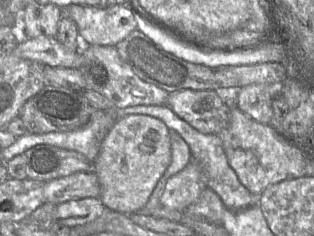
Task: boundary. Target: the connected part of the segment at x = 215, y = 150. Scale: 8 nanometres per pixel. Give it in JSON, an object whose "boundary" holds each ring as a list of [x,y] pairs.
{"boundary":[[[137,105],[116,109],[116,111],[118,112],[118,117],[129,114],[150,115],[160,119],[169,130],[176,131],[189,146],[192,161],[201,167],[204,174],[204,186],[213,190],[227,209],[240,210],[251,205],[258,205],[258,197],[254,197],[241,184],[237,175],[230,167],[223,149],[222,141],[218,135],[200,133],[181,119],[168,105]]]}

